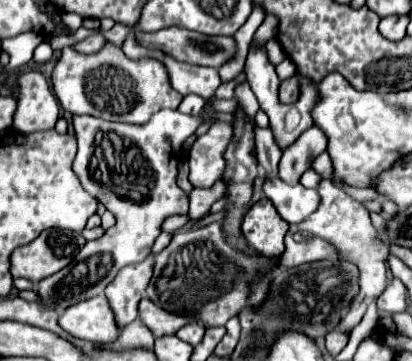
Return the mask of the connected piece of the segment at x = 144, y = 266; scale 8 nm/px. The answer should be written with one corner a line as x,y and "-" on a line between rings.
153,253
147,257
147,261
123,267
105,289
119,327
129,325
137,317
137,305
151,281
151,261
155,261

